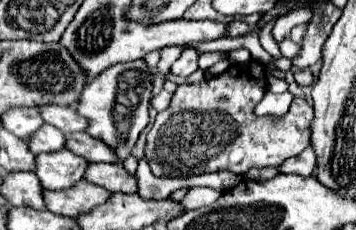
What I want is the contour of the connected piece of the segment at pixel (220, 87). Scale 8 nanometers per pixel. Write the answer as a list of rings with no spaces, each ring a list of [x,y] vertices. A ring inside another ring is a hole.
[[[250,60],[236,64],[210,82],[178,86],[170,108],[156,116],[148,132],[144,156],[154,176],[186,178],[230,170],[246,174],[250,168],[280,166],[310,146],[312,106],[290,108],[284,118],[258,118],[252,110],[266,92],[264,64]],[[164,136],[164,138],[162,138]]]

